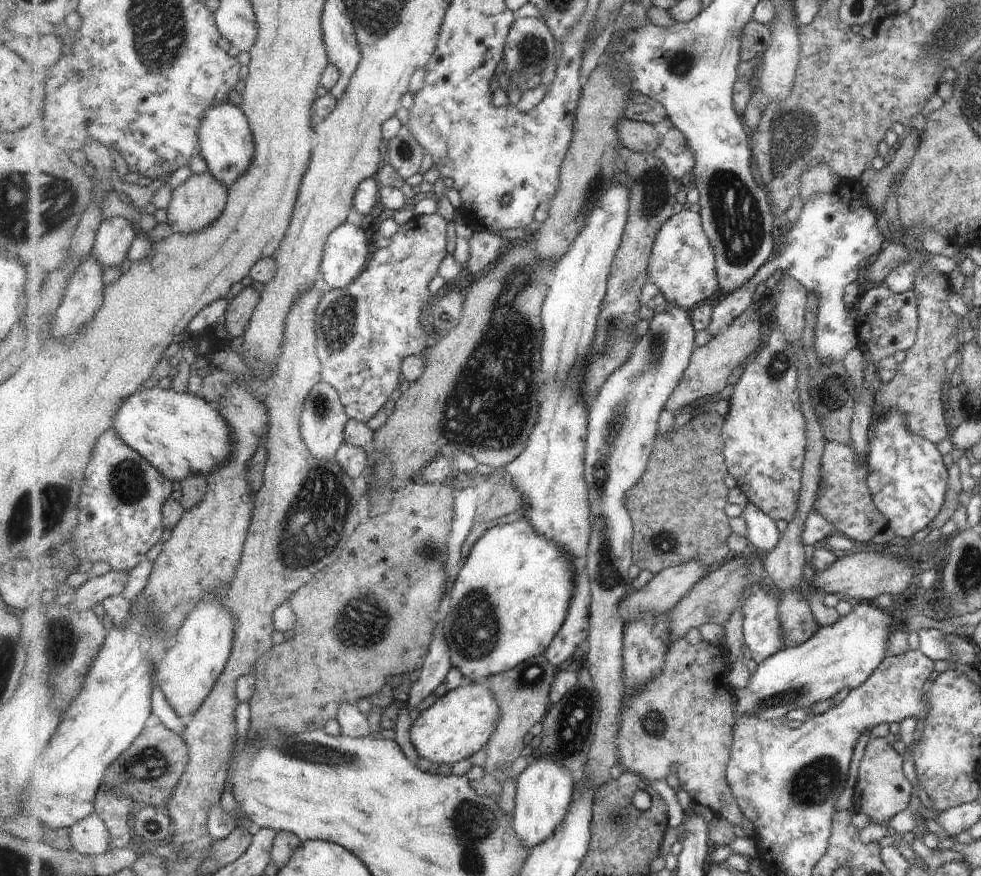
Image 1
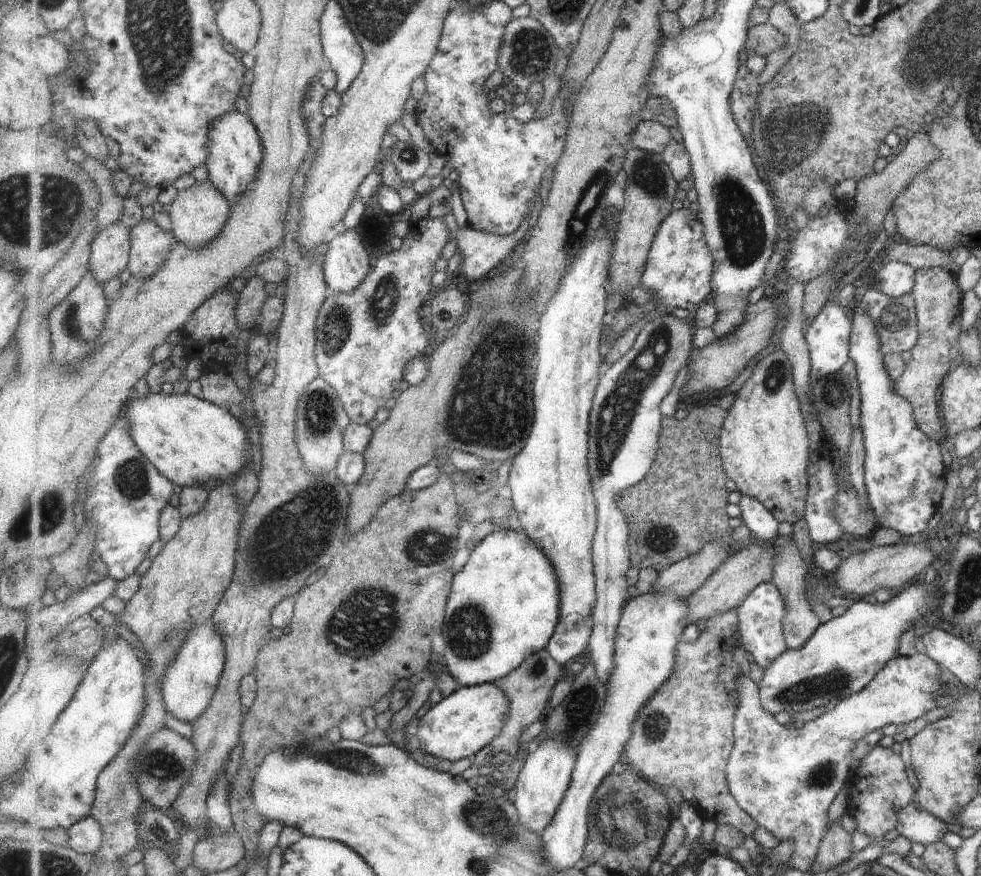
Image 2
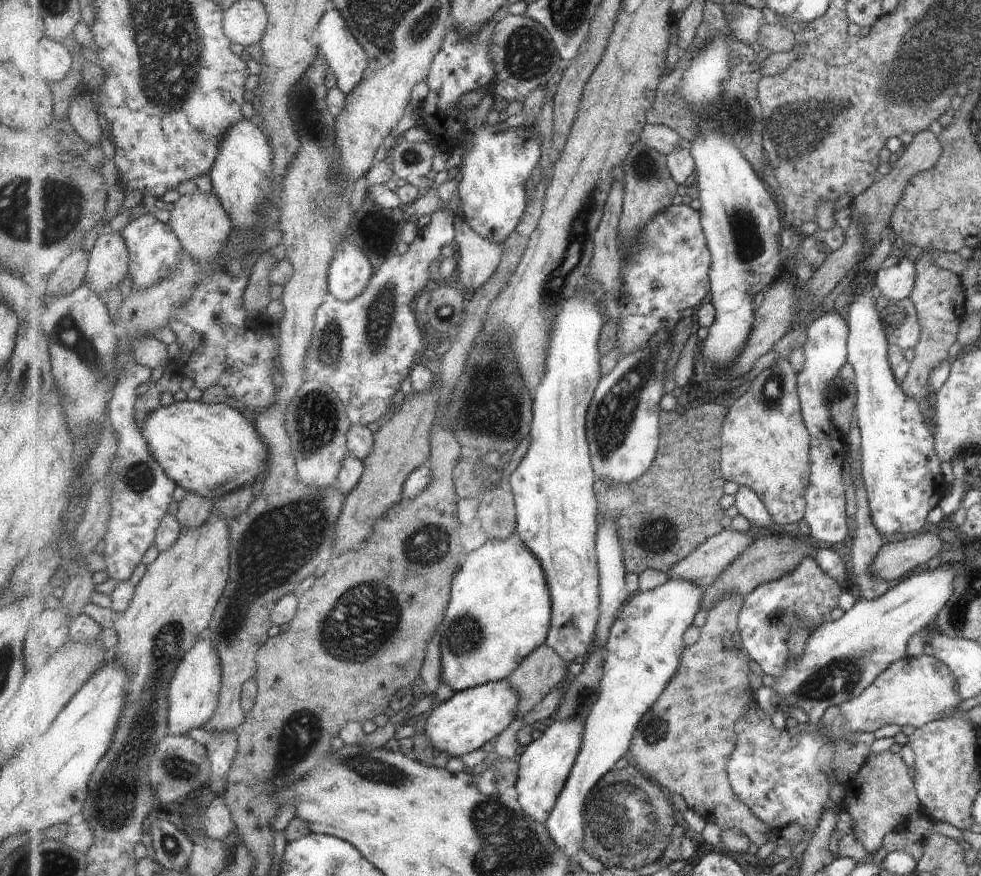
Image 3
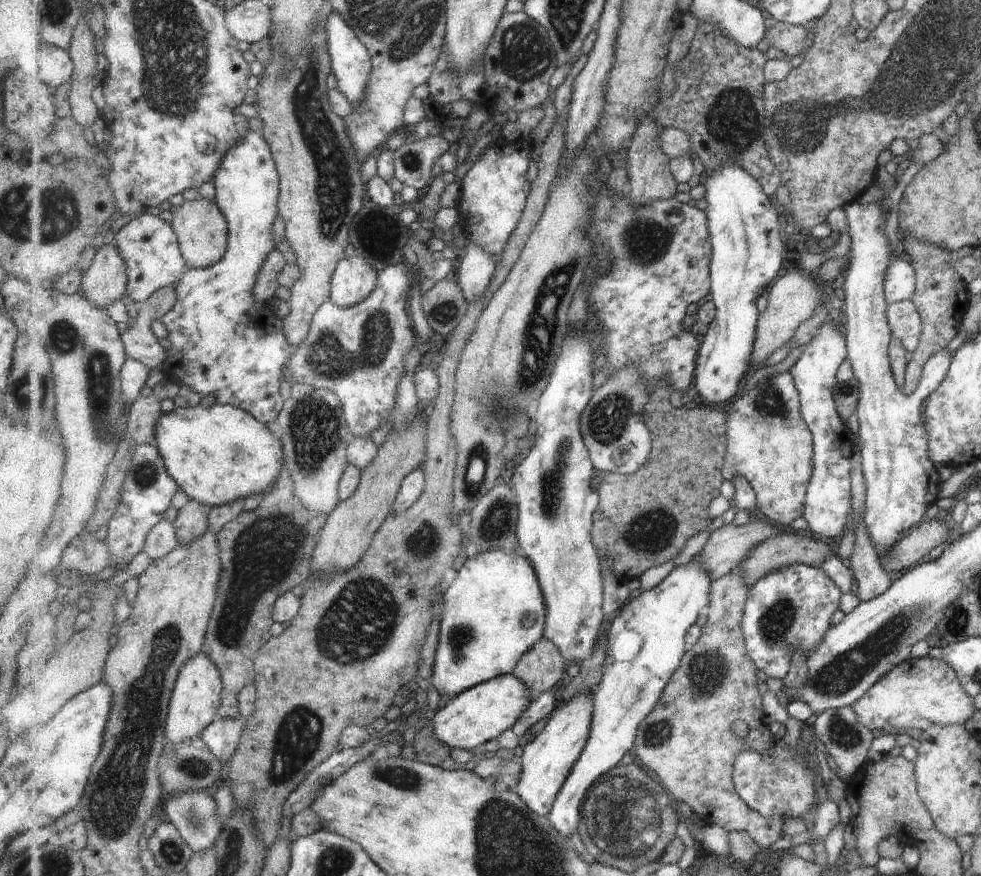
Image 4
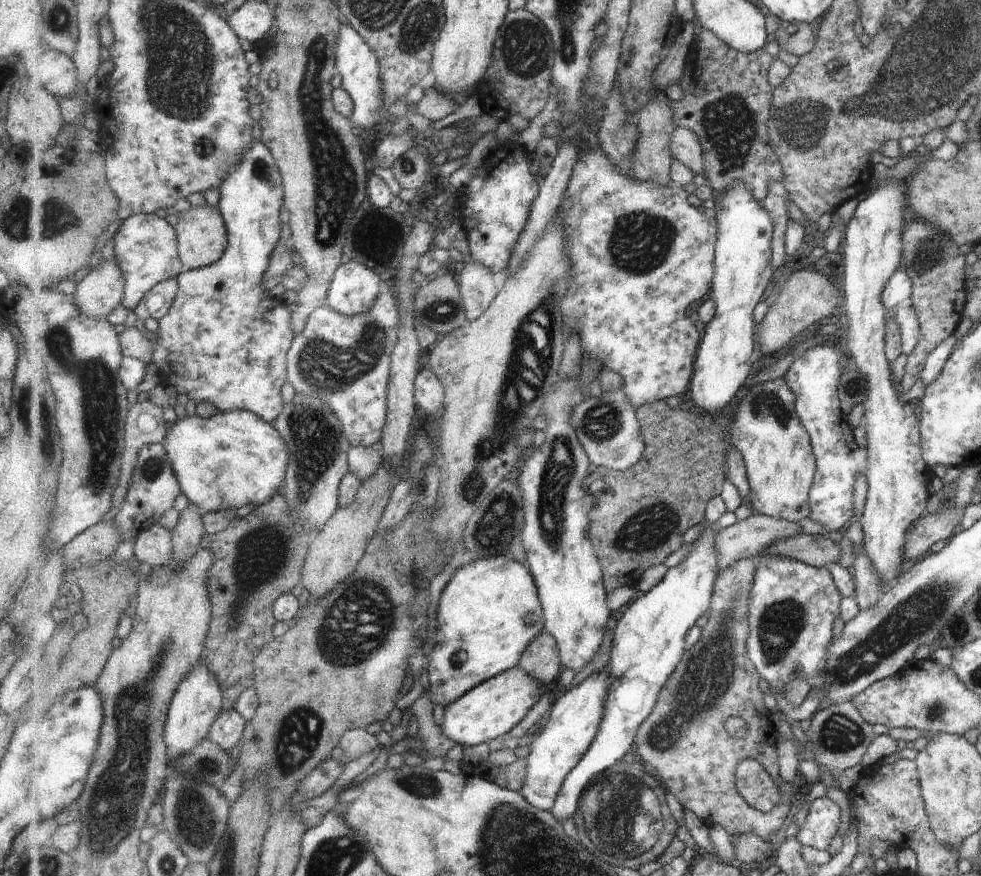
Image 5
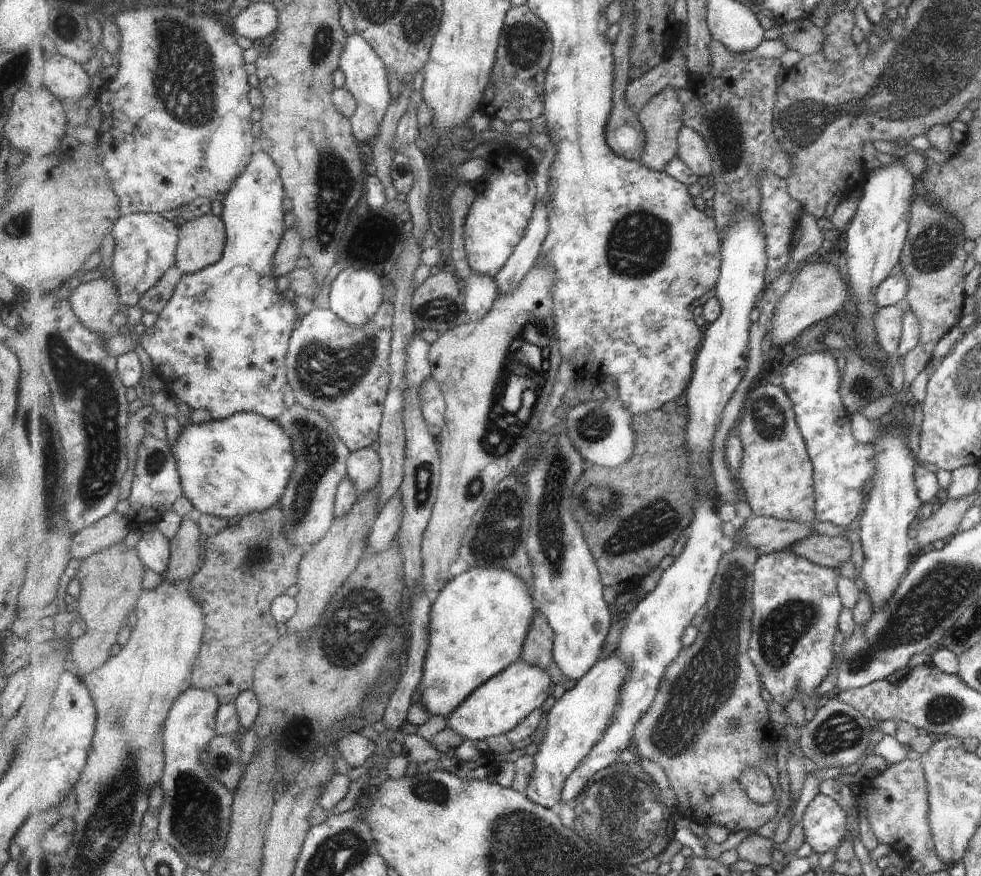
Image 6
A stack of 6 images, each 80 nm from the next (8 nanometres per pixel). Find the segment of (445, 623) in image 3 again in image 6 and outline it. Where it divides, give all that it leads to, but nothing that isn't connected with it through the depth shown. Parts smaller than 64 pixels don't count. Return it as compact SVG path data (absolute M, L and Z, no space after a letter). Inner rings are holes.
M488 564L486 567L468 568L459 576L449 577L448 583L444 586L436 596L434 596L434 603L432 611L430 612L430 637L429 648L426 652L424 673L422 678L421 700L420 703L426 708L431 716L442 716L446 721L463 703L467 700L475 690L483 686L488 680L497 676L502 670L511 666L514 662L521 660L524 649L525 639L528 637L528 632L531 630L533 619L536 617L537 606L535 599L532 597L531 587L528 582L517 575L515 571L510 571L504 567L499 567L497 564Z

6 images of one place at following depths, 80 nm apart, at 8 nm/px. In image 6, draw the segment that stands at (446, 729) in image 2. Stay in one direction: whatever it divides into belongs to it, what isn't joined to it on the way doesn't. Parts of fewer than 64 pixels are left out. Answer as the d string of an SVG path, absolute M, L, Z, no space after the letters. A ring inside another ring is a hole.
M519 660L480 686L447 718L447 728L463 738L483 741L484 738L507 734L519 726L532 712L546 709L551 703L552 676L543 667Z

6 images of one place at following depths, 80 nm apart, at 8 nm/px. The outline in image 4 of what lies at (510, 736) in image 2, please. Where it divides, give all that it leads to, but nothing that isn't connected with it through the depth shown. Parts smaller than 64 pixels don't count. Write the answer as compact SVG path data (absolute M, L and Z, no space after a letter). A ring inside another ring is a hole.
M544 636L521 657L512 673L530 688L533 700L537 700L563 678L568 665L560 648Z

